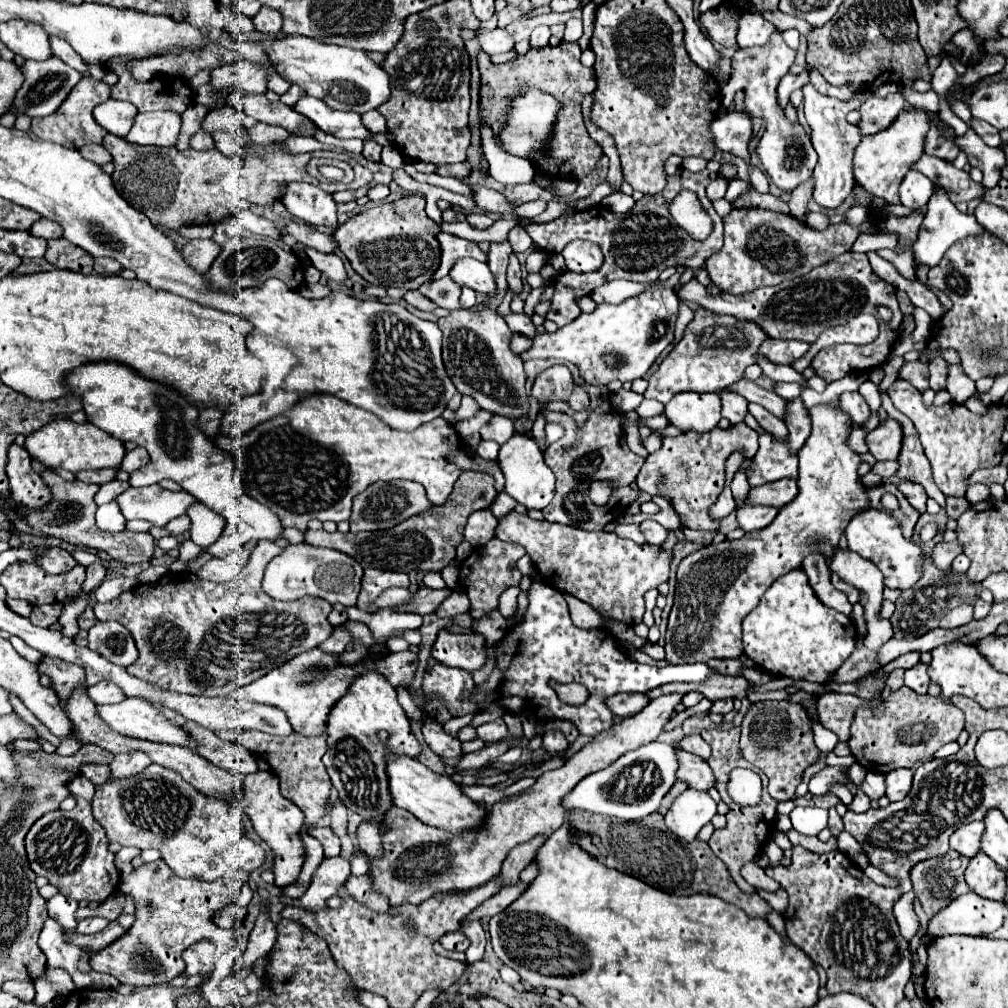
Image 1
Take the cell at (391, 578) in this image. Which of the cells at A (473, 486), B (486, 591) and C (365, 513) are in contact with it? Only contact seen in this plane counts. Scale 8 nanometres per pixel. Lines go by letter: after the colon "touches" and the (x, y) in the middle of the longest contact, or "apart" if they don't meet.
A: touches (387, 569)
B: apart
C: apart

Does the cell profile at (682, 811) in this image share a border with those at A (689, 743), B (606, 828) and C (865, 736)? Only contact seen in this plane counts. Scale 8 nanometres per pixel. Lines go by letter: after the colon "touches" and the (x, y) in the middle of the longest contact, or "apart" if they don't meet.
A: apart
B: touches (675, 834)
C: apart

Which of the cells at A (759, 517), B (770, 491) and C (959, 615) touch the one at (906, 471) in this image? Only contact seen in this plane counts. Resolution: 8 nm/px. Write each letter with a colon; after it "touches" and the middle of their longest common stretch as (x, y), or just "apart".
A: apart
B: apart
C: apart

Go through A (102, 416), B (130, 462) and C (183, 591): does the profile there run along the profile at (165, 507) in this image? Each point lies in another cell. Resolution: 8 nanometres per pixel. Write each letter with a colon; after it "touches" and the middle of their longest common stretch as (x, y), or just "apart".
A: touches (143, 486)
B: apart
C: apart

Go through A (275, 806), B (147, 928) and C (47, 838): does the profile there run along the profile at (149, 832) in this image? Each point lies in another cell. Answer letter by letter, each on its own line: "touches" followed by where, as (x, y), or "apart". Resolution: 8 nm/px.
A: touches (239, 809)
B: touches (186, 877)
C: touches (95, 819)

